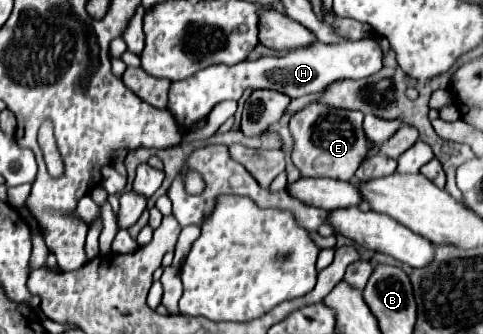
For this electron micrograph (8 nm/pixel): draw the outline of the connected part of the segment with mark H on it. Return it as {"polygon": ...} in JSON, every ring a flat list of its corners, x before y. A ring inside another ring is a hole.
{"polygon":[[319,40,311,42,311,46,303,46,299,50,291,50,287,56,265,56,259,60,245,60,233,66,215,64,195,72,191,78,179,80,171,84,169,90,169,110,175,116,177,124,187,130,193,122,207,118,211,108,221,100,239,100,247,88,271,88,283,92,289,98,301,98,307,94,321,92,327,84,343,78,367,78,381,70,383,50,375,40,357,40,357,42,337,42,323,44]]}

